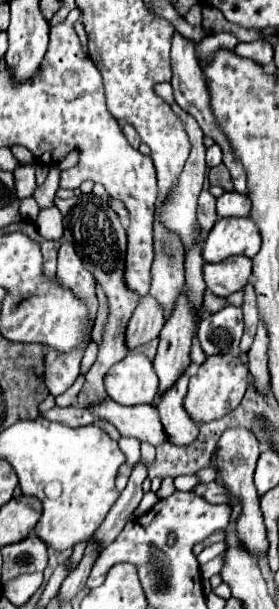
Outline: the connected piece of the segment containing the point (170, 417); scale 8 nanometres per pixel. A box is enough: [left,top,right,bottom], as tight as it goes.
[157,377,199,445]

